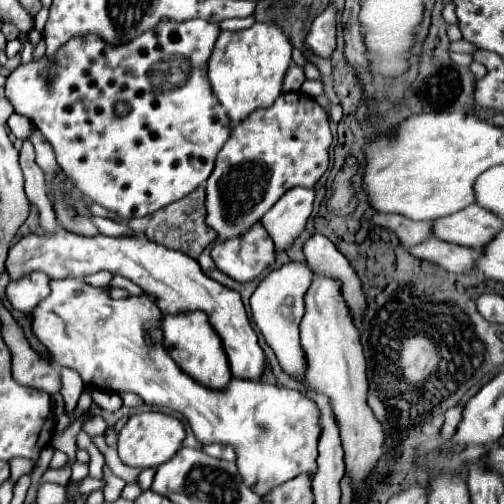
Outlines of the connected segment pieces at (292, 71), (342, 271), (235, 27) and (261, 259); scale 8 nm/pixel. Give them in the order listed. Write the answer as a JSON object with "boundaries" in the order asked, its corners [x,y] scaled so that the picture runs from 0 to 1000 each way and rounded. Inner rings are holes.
{"boundaries":[[[[577,125],[565,153],[562,153],[562,185],[573,185],[573,181],[593,181],[597,177],[597,165],[605,161],[605,145],[593,129]]],[[[625,462],[609,474],[601,486],[601,502],[609,510],[609,526],[621,534],[633,534],[633,542],[665,550],[677,562],[681,589],[700,621],[700,633],[712,649],[716,641],[716,617],[720,617],[720,577],[712,565],[712,554],[704,538],[696,534],[692,518],[669,498],[669,490],[637,462]]],[[[486,34],[486,38],[450,38],[450,42],[438,42],[435,54],[438,62],[478,62],[478,58],[490,58],[506,46],[506,34]]],[[[514,442],[478,474],[427,482],[419,510],[438,542],[478,562],[502,558],[546,522],[542,478]]]]}

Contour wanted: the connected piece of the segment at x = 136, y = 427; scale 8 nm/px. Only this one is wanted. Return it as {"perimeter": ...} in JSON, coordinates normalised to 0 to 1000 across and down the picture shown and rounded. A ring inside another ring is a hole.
{"perimeter":[[[288,815],[264,823],[248,847],[232,863],[232,895],[248,923],[288,931],[288,927],[315,927],[327,915],[335,915],[359,887],[359,875],[367,871],[367,851],[355,831],[315,819],[315,815]]]}

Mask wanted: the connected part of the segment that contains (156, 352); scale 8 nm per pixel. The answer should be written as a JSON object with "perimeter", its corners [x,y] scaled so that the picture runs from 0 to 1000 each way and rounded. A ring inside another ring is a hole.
{"perimeter":[[[117,554],[117,558],[101,558],[101,581],[97,581],[97,589],[85,593],[85,597],[62,617],[62,633],[65,633],[65,641],[62,641],[65,661],[69,661],[69,665],[77,669],[77,677],[101,696],[105,716],[109,716],[113,724],[121,724],[121,728],[141,728],[141,732],[149,732],[149,736],[165,748],[165,760],[169,760],[169,764],[177,764],[177,768],[185,768],[185,772],[196,772],[196,776],[224,776],[224,780],[252,780],[252,776],[260,776],[260,780],[276,784],[292,804],[327,808],[327,812],[339,812],[339,815],[359,819],[359,823],[375,835],[375,843],[379,843],[387,867],[391,867],[399,879],[446,879],[446,883],[462,883],[466,895],[470,895],[470,927],[474,927],[474,938],[478,938],[482,954],[490,954],[490,962],[494,962],[506,978],[514,978],[518,986],[530,982],[530,978],[534,978],[538,970],[546,970],[550,962],[558,962],[562,954],[573,954],[577,946],[589,946],[593,938],[621,938],[621,935],[625,935],[629,871],[633,871],[633,815],[625,812],[625,804],[617,804],[617,792],[613,792],[605,780],[597,780],[597,776],[565,772],[565,768],[554,768],[554,764],[530,764],[530,760],[518,760],[518,756],[462,752],[446,776],[423,776],[423,772],[411,772],[411,768],[387,760],[375,744],[367,744],[367,740],[347,724],[347,716],[343,716],[343,712],[335,708],[335,702],[331,702],[331,696],[323,692],[319,685],[323,661],[317,651],[319,617],[315,617],[315,609],[312,609],[308,601],[300,601],[292,589],[252,589],[252,593],[228,597],[228,593],[220,593],[216,581],[208,581],[204,573],[181,569],[181,565],[173,565],[169,558],[161,558],[161,554]],[[292,663],[304,675],[306,685],[296,687],[288,681]]]}

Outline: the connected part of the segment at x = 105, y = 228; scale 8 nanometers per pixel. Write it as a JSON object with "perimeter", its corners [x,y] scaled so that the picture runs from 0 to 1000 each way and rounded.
{"perimeter":[[[185,429],[183,438],[204,466],[234,470],[268,464],[250,444],[238,444],[212,433]]]}

